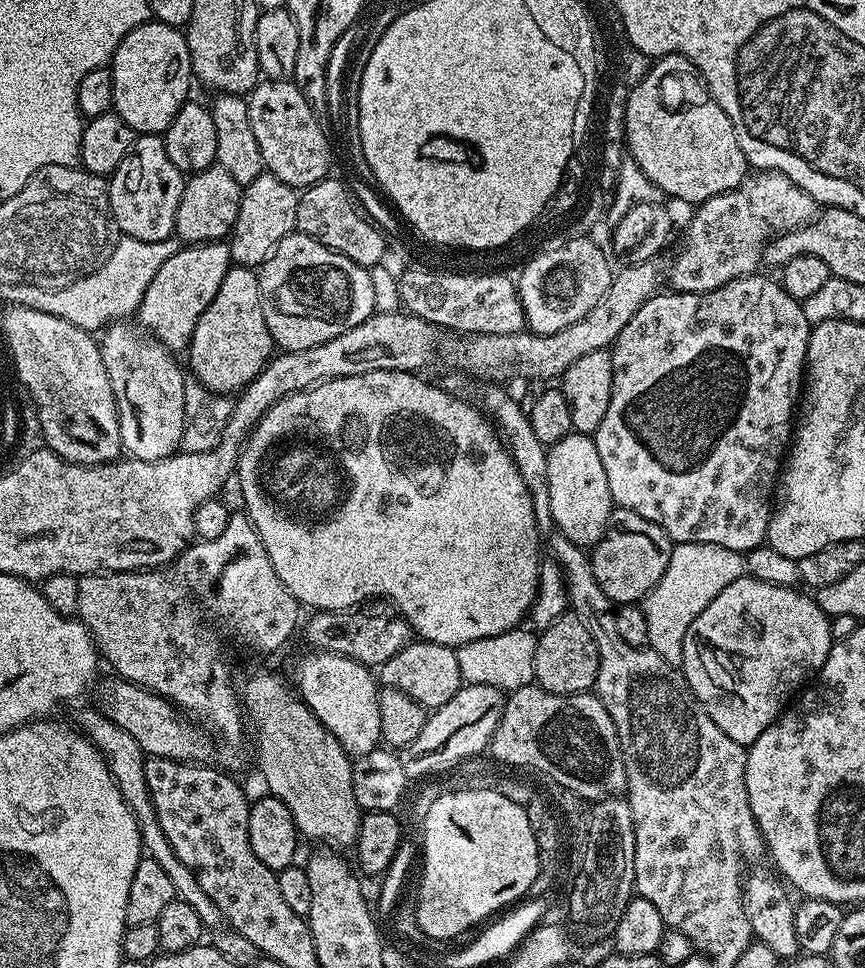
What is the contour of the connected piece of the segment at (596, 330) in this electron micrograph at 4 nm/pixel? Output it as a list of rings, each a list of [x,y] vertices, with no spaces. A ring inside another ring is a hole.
[[[655,259],[637,264],[625,264],[613,275],[606,294],[578,322],[566,326],[566,330],[558,330],[554,334],[538,335],[537,332],[521,330],[514,334],[482,334],[473,336],[471,334],[448,334],[444,340],[444,360],[452,363],[459,369],[474,372],[483,379],[492,382],[508,382],[517,376],[520,380],[536,380],[541,376],[544,382],[552,382],[555,378],[563,377],[564,371],[582,354],[591,352],[602,352],[611,349],[615,344],[618,334],[638,314],[638,310],[651,296],[657,295],[656,288],[662,284],[662,268],[659,268]],[[621,270],[621,272],[620,272]],[[456,363],[458,365],[456,365]]]

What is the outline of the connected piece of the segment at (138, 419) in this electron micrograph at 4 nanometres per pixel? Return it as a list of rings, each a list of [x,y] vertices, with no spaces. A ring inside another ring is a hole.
[[[127,319],[109,324],[99,333],[98,343],[102,362],[106,366],[106,378],[110,378],[110,390],[114,390],[114,402],[118,410],[118,430],[120,447],[133,460],[154,462],[167,456],[174,456],[181,451],[182,430],[186,418],[186,390],[184,381],[186,372],[176,365],[171,351],[145,334],[135,323]]]

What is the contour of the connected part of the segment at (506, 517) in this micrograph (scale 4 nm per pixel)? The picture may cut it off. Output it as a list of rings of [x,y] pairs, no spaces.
[[[371,372],[370,374],[358,374],[350,378],[338,378],[337,380],[324,380],[320,384],[309,388],[306,392],[295,392],[290,394],[285,400],[279,400],[274,406],[266,410],[266,414],[256,423],[256,427],[244,441],[244,447],[240,450],[240,461],[236,463],[235,479],[240,479],[240,496],[244,499],[242,505],[248,520],[258,530],[262,538],[262,546],[266,546],[266,554],[270,554],[270,562],[274,562],[274,574],[282,578],[282,586],[294,594],[294,598],[299,600],[305,609],[317,612],[342,612],[355,609],[363,600],[368,600],[371,596],[385,596],[388,600],[396,603],[395,611],[403,619],[408,621],[408,627],[419,639],[429,640],[435,644],[445,644],[447,648],[459,648],[466,642],[474,642],[478,638],[490,638],[494,634],[509,632],[510,629],[517,627],[520,620],[529,615],[532,610],[532,603],[536,597],[536,587],[538,586],[538,570],[542,553],[540,553],[540,536],[542,529],[536,524],[536,515],[530,494],[526,490],[526,482],[522,482],[522,474],[518,474],[518,466],[514,466],[512,456],[504,446],[504,441],[500,439],[491,419],[485,416],[483,411],[475,403],[467,404],[457,393],[447,392],[441,388],[439,383],[432,382],[427,384],[423,380],[423,375],[410,372]]]

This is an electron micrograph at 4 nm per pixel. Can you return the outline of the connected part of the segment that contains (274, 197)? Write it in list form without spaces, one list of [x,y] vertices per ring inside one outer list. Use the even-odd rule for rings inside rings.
[[[266,170],[258,178],[254,178],[254,182],[243,185],[238,218],[227,241],[233,265],[259,269],[278,246],[278,242],[297,231],[295,214],[298,213],[299,200],[297,189],[286,186],[286,182],[274,178],[274,174]]]

